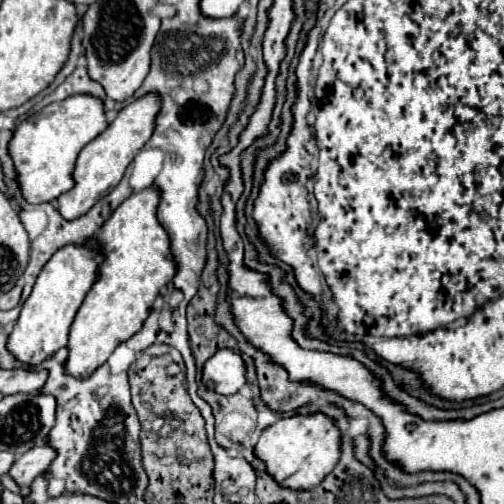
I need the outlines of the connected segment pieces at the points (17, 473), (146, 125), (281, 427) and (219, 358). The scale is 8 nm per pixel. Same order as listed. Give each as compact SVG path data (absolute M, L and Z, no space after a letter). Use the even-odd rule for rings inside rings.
M50 444L30 448L28 452L24 452L22 456L16 458L14 466L10 468L10 474L20 486L30 486L36 476L40 476L48 470L50 462L56 456L58 456L58 452Z
M158 92L144 94L142 98L124 106L118 112L118 116L110 122L110 126L82 148L82 152L76 160L74 174L72 174L76 180L76 186L58 198L58 210L66 220L74 220L74 218L86 214L100 198L108 196L118 186L128 164L134 160L134 156L144 148L144 144L154 134L156 116L160 112L160 106L162 106L162 98Z
M324 412L294 414L280 418L270 428L262 430L256 442L256 454L266 462L268 472L284 486L308 490L320 484L338 464L342 446L342 432L334 418Z
M222 348L204 364L202 380L218 394L234 394L246 384L246 362L238 352Z

